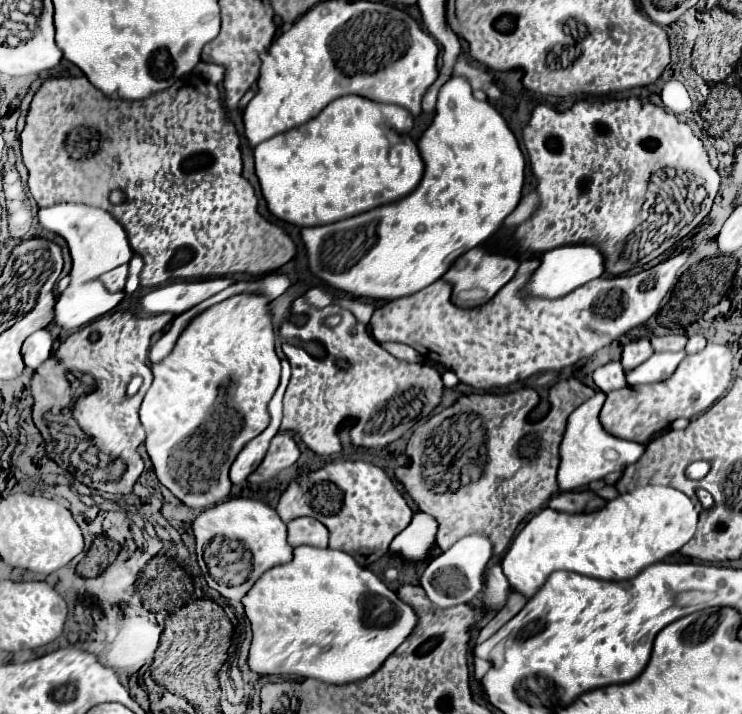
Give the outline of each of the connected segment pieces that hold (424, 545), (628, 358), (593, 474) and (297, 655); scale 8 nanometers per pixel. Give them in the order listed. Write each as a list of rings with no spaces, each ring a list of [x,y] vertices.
[[[416,512],[412,522],[394,538],[390,550],[400,554],[408,562],[418,562],[428,556],[436,536],[436,520],[424,512]]]
[[[640,338],[640,340],[628,342],[624,346],[624,352],[622,352],[622,366],[624,366],[626,372],[630,372],[636,366],[640,366],[642,362],[646,362],[652,354],[654,354],[654,348],[650,346],[648,338]]]
[[[596,392],[592,398],[588,398],[584,404],[580,404],[568,418],[568,426],[564,432],[564,440],[560,444],[560,468],[558,468],[558,486],[562,492],[580,490],[586,488],[592,480],[600,480],[612,472],[622,472],[626,466],[634,464],[644,452],[648,444],[622,440],[612,434],[608,434],[600,420],[600,408],[606,400],[604,392]]]
[[[294,548],[292,562],[274,566],[262,574],[262,578],[242,598],[242,604],[246,606],[246,616],[254,632],[248,658],[250,670],[262,676],[314,678],[332,686],[354,684],[378,672],[418,626],[418,612],[410,604],[402,602],[394,590],[390,590],[372,570],[362,568],[350,554],[332,548]]]

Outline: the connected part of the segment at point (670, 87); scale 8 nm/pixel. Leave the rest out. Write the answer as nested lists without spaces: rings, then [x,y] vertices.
[[[670,80],[666,82],[666,86],[662,88],[662,102],[664,106],[674,112],[674,114],[680,114],[680,112],[686,112],[690,106],[692,106],[692,100],[688,96],[688,90],[684,88],[684,84],[680,84],[678,80]]]

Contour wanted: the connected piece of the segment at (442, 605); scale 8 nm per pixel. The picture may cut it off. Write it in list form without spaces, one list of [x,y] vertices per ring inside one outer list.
[[[472,534],[472,536],[464,536],[452,548],[448,548],[438,558],[434,558],[420,576],[420,584],[426,590],[434,608],[446,610],[470,602],[484,588],[484,572],[490,556],[492,556],[490,540],[486,536]]]

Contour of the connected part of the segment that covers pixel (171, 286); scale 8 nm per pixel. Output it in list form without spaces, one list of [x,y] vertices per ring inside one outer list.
[[[230,278],[175,280],[140,296],[136,306],[138,306],[138,310],[150,312],[152,315],[170,313],[176,316],[176,314],[196,306],[198,302],[210,298],[212,294],[224,290],[230,284],[234,284],[234,280],[230,280]]]

